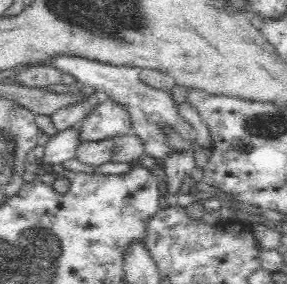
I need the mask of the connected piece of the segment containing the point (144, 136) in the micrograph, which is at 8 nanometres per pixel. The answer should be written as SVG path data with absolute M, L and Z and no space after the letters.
M56 57L50 62L63 73L72 75L87 91L101 93L104 98L123 105L131 117L132 133L144 144L145 153L155 160L180 149L188 149L194 141L193 127L176 112L176 104L169 92L156 90L139 79L139 69L102 64L82 57Z

